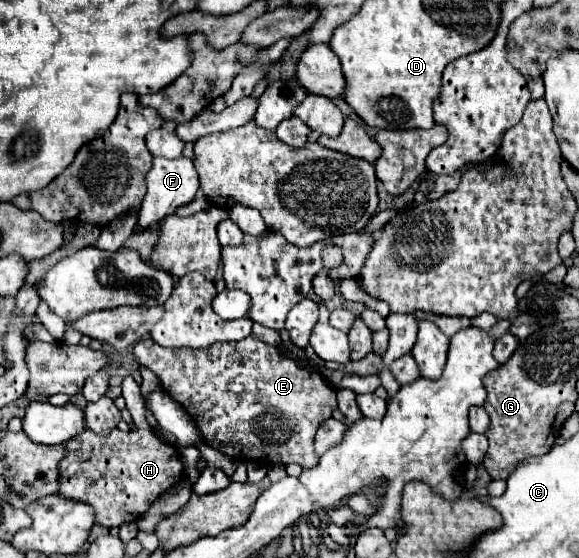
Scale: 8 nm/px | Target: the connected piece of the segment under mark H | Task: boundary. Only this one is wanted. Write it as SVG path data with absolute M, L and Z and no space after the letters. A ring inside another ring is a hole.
M131 373L123 379L121 388L126 408L134 416L137 429L131 433L121 433L119 429L115 429L109 435L97 435L95 431L89 431L89 427L85 427L81 435L65 441L63 445L69 455L61 459L61 483L57 491L57 495L63 499L89 503L95 511L95 525L107 529L137 521L161 493L165 493L179 481L179 475L183 471L177 449L157 437L145 421L145 403Z

